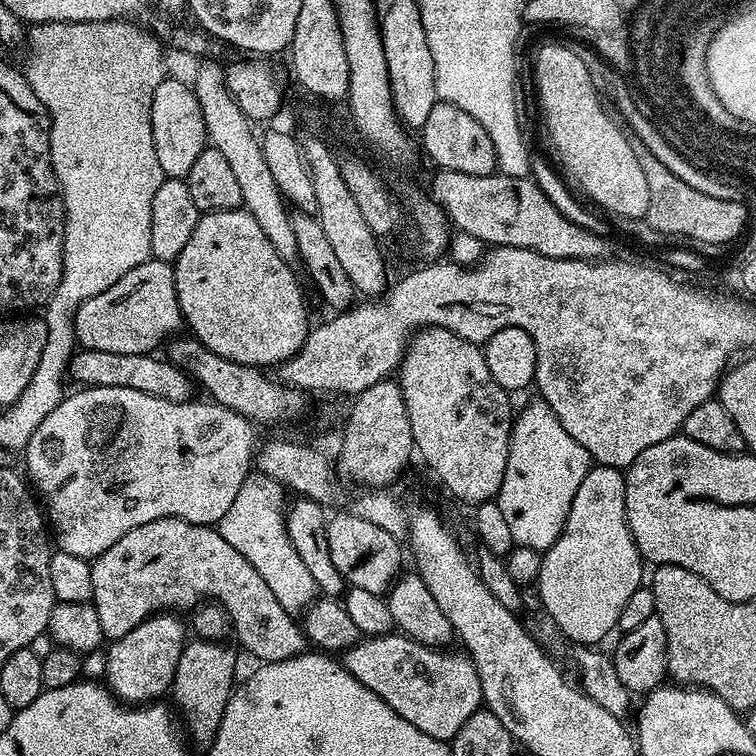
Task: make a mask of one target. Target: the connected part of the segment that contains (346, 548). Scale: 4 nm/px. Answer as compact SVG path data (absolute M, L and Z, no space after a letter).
M352 510L340 512L329 519L326 542L330 542L330 559L338 566L345 585L358 590L370 590L370 594L384 596L394 581L401 575L401 541L386 533L378 525L368 522Z

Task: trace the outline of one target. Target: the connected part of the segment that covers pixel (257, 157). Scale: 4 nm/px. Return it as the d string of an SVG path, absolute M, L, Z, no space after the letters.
M204 64L196 72L194 93L198 98L198 106L202 106L202 118L206 122L208 143L223 154L242 189L242 207L258 222L258 226L270 238L274 250L290 265L297 263L298 241L294 238L292 212L284 195L278 190L278 182L274 182L274 174L270 174L270 166L266 166L266 158L262 158L260 149L261 137L252 133L253 121L234 102L230 90L224 84L224 68L216 64Z

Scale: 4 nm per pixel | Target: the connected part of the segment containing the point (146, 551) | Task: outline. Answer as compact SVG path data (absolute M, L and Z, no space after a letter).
M173 516L166 518L158 518L154 522L146 522L142 526L134 526L126 534L122 534L122 538L118 538L118 542L114 542L114 546L110 546L110 550L106 550L101 556L91 561L92 566L92 599L90 603L98 610L98 622L102 622L102 630L105 637L109 641L122 638L122 634L130 634L130 630L134 630L134 626L138 626L146 618L157 614L167 613L169 610L180 610L176 608L188 608L192 610L201 603L215 602L220 604L226 610L226 614L232 619L232 631L235 639L240 639L239 647L249 652L252 656L257 656L257 661L269 664L270 662L282 662L286 658L294 658L301 656L304 652L309 651L310 645L307 636L304 635L304 629L299 623L294 621L293 613L288 612L282 606L282 602L278 602L278 598L274 598L274 590L270 590L270 586L266 586L266 582L262 579L262 574L258 574L258 570L254 570L254 566L250 566L250 562L246 562L246 558L242 558L242 554L238 554L238 550L234 550L234 546L230 546L230 542L226 542L226 538L222 538L222 534L212 526L207 524L191 524L185 520L179 520Z

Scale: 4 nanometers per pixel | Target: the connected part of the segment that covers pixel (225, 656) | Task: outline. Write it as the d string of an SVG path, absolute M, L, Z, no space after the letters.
M189 639L182 650L182 658L178 658L178 670L172 679L171 703L176 703L184 711L184 716L188 719L187 735L190 740L192 735L193 742L201 746L211 744L216 737L222 714L234 691L232 679L236 676L237 649L227 648L228 646L227 643L215 640Z

